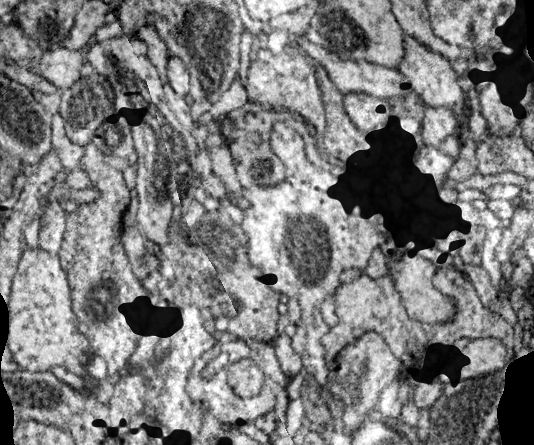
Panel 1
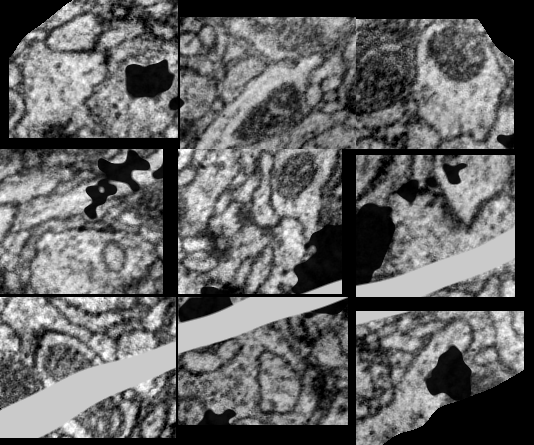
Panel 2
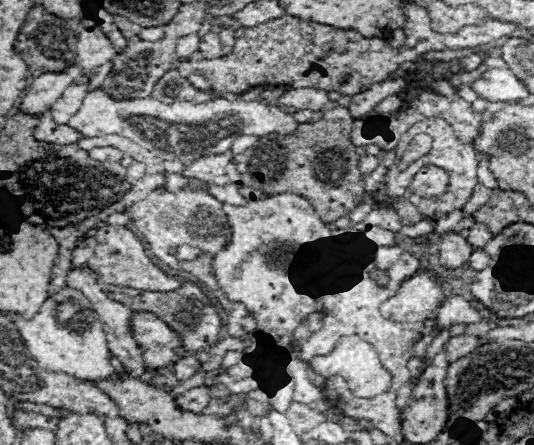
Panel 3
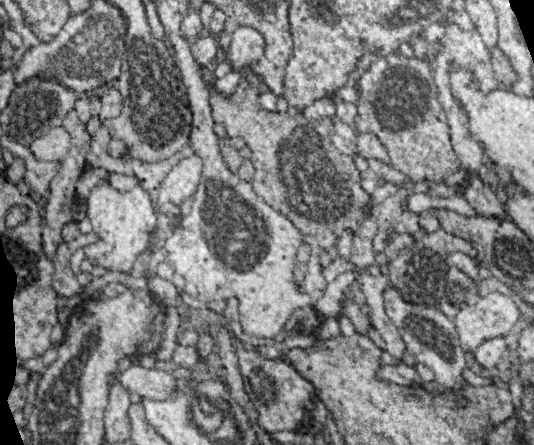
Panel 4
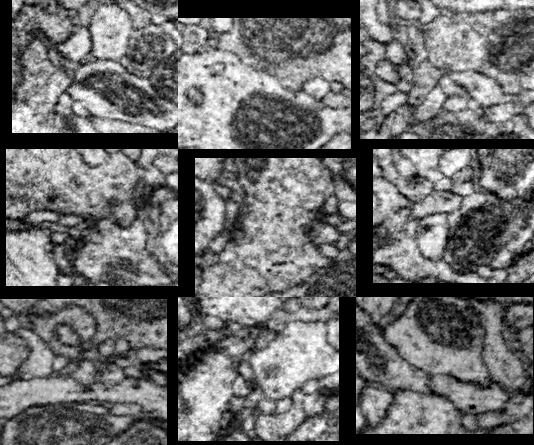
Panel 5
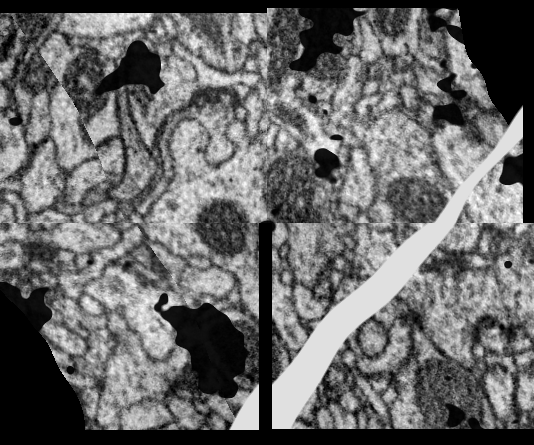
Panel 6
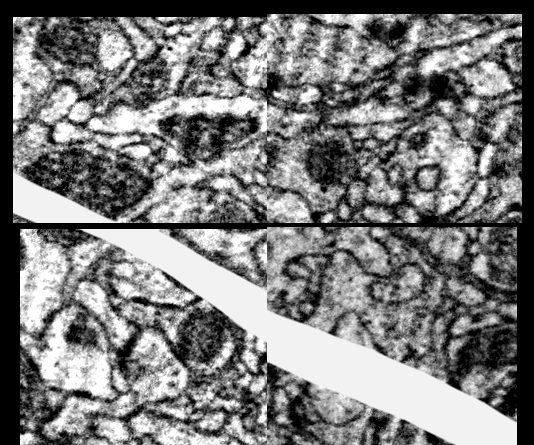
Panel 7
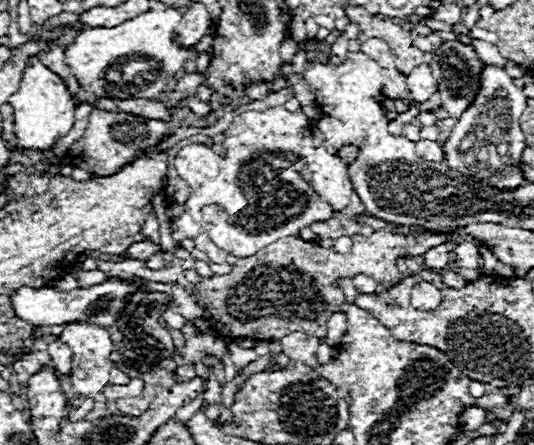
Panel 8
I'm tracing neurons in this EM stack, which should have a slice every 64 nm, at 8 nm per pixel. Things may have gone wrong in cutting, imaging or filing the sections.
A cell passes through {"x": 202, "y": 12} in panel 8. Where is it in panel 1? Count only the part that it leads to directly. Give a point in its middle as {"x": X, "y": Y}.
{"x": 381, "y": 83}

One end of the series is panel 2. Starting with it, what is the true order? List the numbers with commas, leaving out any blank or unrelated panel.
2, 7, 3, 1, 6, 5, 4, 8

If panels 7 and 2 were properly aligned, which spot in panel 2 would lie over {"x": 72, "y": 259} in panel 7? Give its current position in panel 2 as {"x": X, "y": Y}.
{"x": 412, "y": 109}

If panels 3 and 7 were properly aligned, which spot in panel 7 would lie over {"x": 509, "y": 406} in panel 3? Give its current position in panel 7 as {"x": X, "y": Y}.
{"x": 503, "y": 389}

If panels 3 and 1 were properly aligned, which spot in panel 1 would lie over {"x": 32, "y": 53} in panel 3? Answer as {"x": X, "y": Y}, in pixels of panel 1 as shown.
{"x": 56, "y": 5}

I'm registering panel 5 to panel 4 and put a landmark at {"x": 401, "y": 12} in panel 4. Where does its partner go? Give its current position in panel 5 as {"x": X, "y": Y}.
{"x": 255, "y": 179}

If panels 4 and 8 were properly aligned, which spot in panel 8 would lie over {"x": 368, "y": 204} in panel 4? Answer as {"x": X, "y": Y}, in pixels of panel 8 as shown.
{"x": 227, "y": 333}

